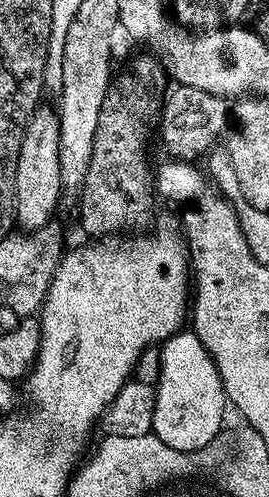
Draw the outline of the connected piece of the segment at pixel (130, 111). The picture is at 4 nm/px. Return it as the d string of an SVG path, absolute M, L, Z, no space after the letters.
M145 56L134 61L135 78L126 77L118 89L117 85L108 89L100 109L91 166L80 190L82 202L78 205L82 229L90 239L110 239L115 235L145 230L150 221L150 208L156 202L152 192L152 165L150 169L146 162L146 144L150 141L150 120L153 117L155 120L160 113L154 92L168 81L168 77L157 57Z

